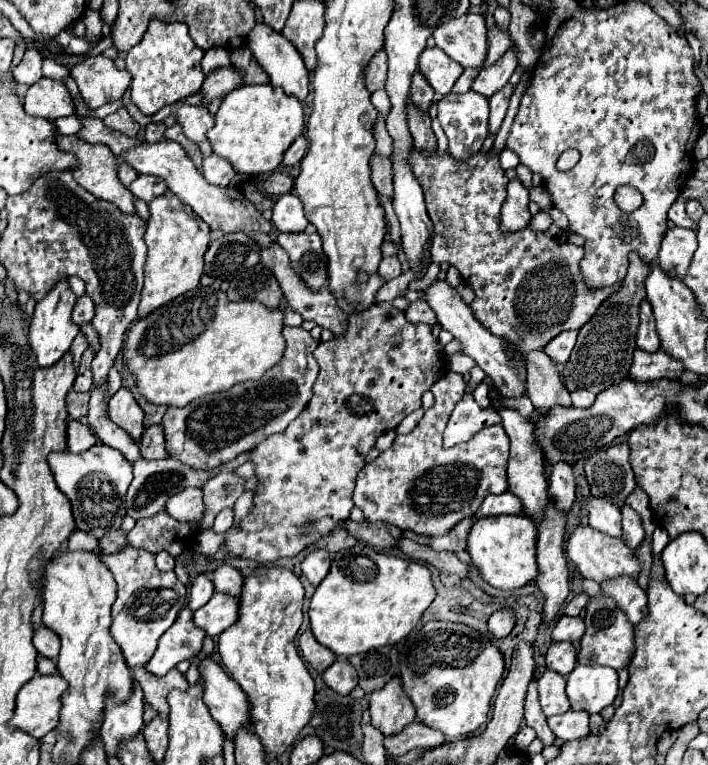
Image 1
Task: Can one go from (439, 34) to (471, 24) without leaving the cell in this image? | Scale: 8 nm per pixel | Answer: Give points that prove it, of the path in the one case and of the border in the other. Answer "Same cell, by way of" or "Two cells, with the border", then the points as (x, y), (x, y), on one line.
Same cell, by way of (454, 29)

